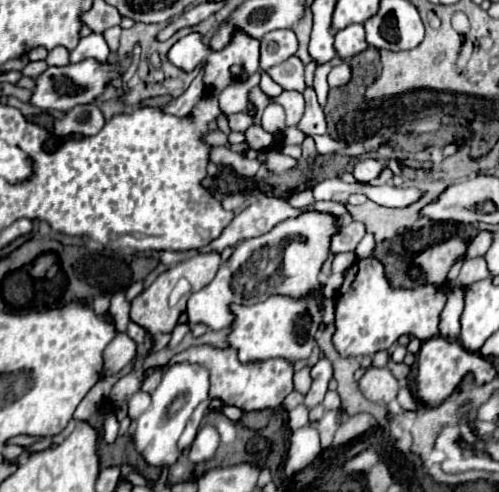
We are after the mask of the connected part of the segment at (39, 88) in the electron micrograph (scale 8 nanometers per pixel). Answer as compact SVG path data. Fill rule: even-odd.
M82 61L78 65L66 65L66 67L48 67L42 77L36 79L36 89L32 95L32 105L40 109L56 109L56 111L68 111L74 105L94 103L98 95L106 91L106 85L112 77L120 73L118 65L98 65L98 61Z

